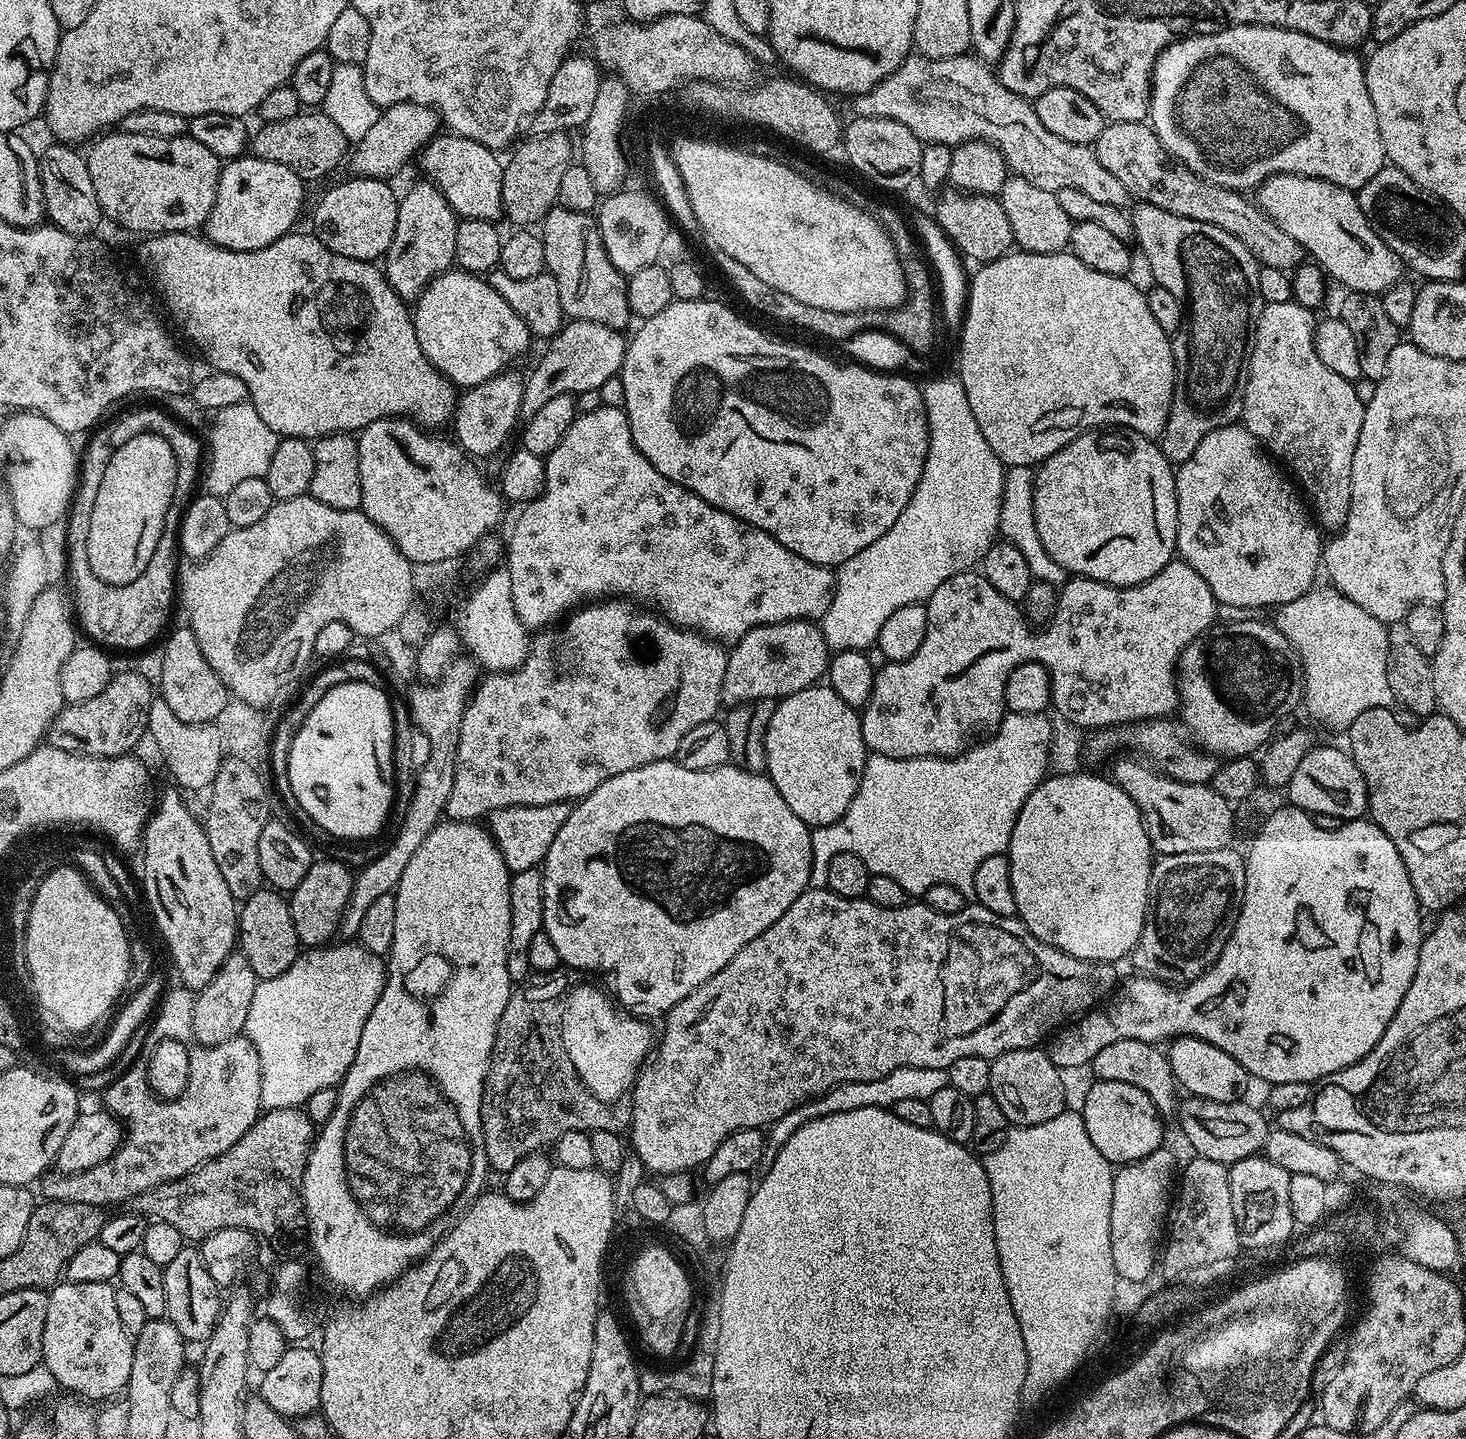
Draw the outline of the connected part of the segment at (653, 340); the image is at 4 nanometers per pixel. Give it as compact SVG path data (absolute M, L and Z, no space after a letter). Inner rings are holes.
M711 298L673 299L666 310L654 314L654 318L643 321L639 326L641 328L627 341L619 378L625 391L623 409L628 414L634 446L638 446L638 450L648 459L650 466L658 470L658 474L698 494L698 498L710 502L714 507L760 528L782 542L786 550L815 564L844 564L854 558L858 550L866 550L870 542L878 542L878 538L882 538L882 534L886 534L886 530L890 530L890 526L898 522L898 514L906 510L906 502L910 502L922 478L922 470L928 457L928 419L924 393L919 383L916 385L914 381L907 380L904 374L873 371L860 363L835 364L830 357L823 356L820 352L771 340L766 333L747 324L734 309Z

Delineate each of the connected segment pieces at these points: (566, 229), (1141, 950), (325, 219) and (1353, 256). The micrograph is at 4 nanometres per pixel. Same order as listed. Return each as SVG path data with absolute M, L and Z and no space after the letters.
M559 206L551 208L542 221L538 235L546 250L545 269L555 278L565 317L599 322L619 331L632 315L626 302L627 277L610 262L595 215Z
M1229 846L1198 854L1157 855L1152 861L1148 913L1130 961L1137 973L1173 986L1197 980L1222 954L1240 913L1246 874L1245 857Z
M356 176L336 184L316 204L312 212L314 235L334 254L376 262L387 253L398 222L398 192L384 178Z
M1278 174L1255 189L1254 200L1269 220L1286 230L1286 234L1301 244L1305 253L1332 280L1345 284L1348 292L1383 294L1387 288L1405 279L1404 261L1386 246L1380 233L1372 229L1353 189L1309 176Z

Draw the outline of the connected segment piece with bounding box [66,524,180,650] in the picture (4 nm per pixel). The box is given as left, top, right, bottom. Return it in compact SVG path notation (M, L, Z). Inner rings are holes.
M164 524L162 538L158 538L158 546L154 550L154 558L146 566L146 570L134 582L129 584L107 584L94 574L90 566L90 554L84 556L84 568L80 572L66 572L72 583L71 595L74 597L74 612L78 617L79 627L89 641L103 646L105 649L134 648L144 650L153 643L152 639L163 630L172 616L172 595L178 592L178 576L176 580L176 563L178 562L178 533L180 524ZM156 568L164 568L164 584L160 584L160 572Z

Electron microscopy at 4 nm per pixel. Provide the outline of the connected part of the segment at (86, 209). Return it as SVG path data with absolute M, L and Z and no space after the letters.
M52 142L44 153L39 153L44 215L55 227L66 230L66 234L88 238L102 221L102 213L98 194L94 194L94 181L90 178L88 161L76 151L75 147L63 142Z

